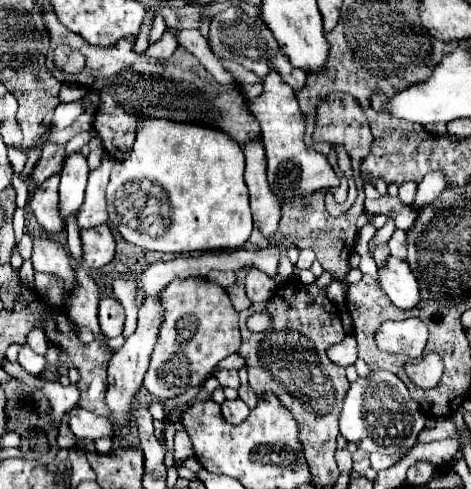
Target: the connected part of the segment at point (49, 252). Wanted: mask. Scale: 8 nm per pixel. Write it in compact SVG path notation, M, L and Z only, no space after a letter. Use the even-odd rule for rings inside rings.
M34 236L34 252L32 252L32 264L36 272L52 272L60 278L64 278L66 292L74 286L74 268L70 264L70 256L66 254L64 246L56 240Z

